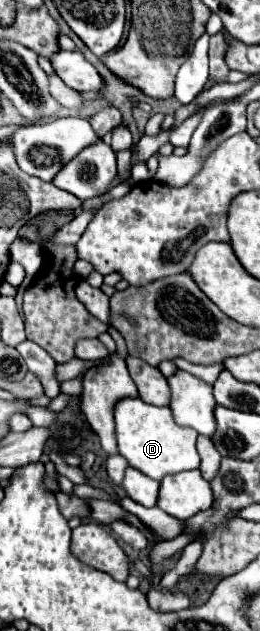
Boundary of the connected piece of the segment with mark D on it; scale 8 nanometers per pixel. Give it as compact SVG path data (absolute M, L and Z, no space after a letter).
M121 399L115 405L115 425L117 425L117 445L119 453L129 461L131 467L149 475L155 481L161 481L165 475L199 469L201 457L195 447L197 431L179 427L173 421L169 407L155 407L143 399Z

